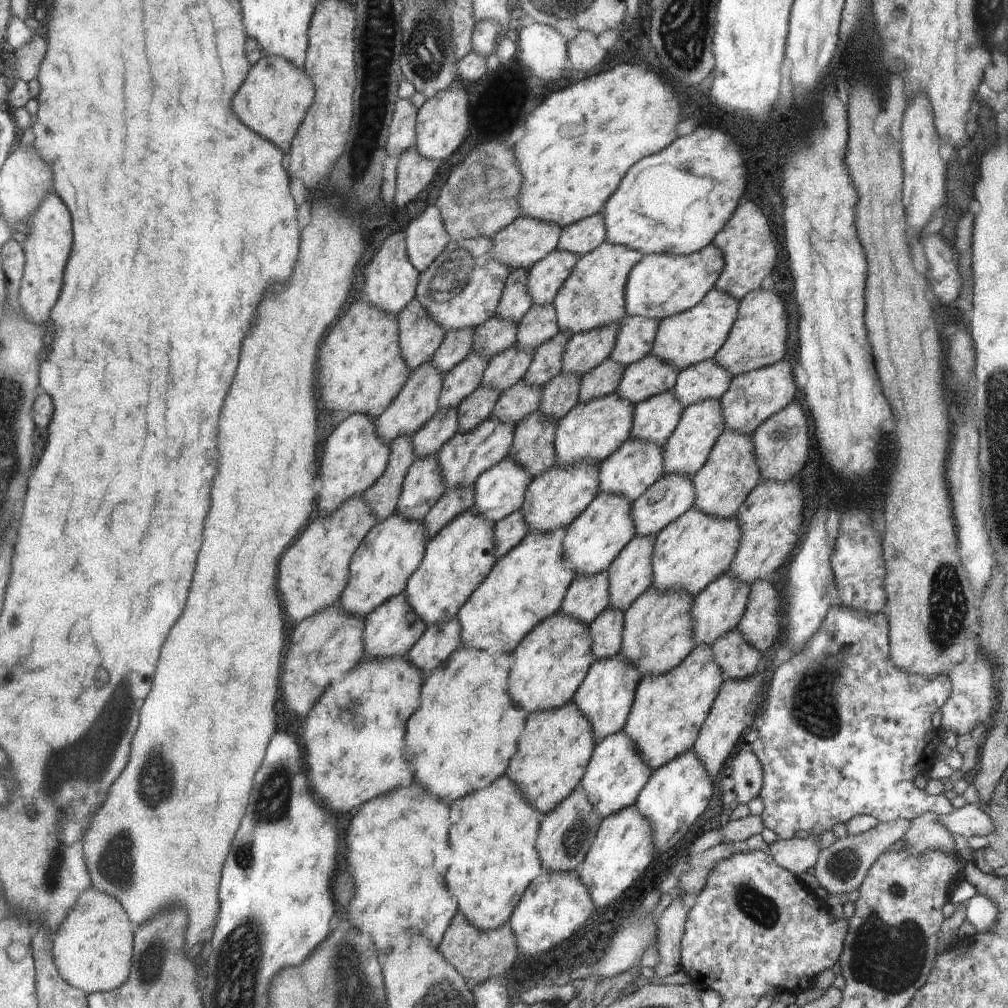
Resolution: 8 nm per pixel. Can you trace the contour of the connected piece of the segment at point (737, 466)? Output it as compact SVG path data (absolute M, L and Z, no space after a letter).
M725 428L712 447L705 466L692 479L697 489L694 508L721 519L736 516L754 487L762 480L752 434Z

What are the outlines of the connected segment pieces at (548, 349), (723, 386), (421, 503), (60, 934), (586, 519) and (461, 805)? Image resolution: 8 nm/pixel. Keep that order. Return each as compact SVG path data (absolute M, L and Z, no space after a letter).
M559 330L550 340L537 346L523 382L543 388L552 377L555 377L561 371L565 346L571 336L570 331Z
M708 359L681 369L673 391L685 407L690 407L708 399L720 400L732 386L733 377L715 359Z
M437 454L417 459L409 468L394 513L409 519L424 520L448 490Z
M92 887L77 900L55 936L55 960L62 976L90 995L114 992L132 976L136 927L116 896Z
M604 491L597 495L598 500L594 500L594 504L589 504L590 512L586 512L586 516L578 515L578 524L570 523L566 528L565 558L574 565L577 575L596 575L597 572L608 570L613 560L637 536L632 517L634 501L622 495Z
M502 776L502 780L498 780L498 784L490 784L490 788L482 788L482 792L474 792L474 796L466 796L466 800L458 800L458 804L450 804L450 824L452 824L450 832L454 832L454 830L458 832L458 836L456 836L458 842L452 842L452 846L454 846L452 852L456 856L452 858L454 864L450 864L450 868L448 868L446 882L450 884L450 894L458 900L458 908L462 908L460 913L466 916L470 924L477 925L482 930L494 930L504 926L511 917L520 897L528 888L528 884L544 870L541 865L542 852L537 851L537 836L542 836L542 819L546 820L546 815L530 804L530 796L527 796L522 788L518 788L518 784L514 784L508 776Z

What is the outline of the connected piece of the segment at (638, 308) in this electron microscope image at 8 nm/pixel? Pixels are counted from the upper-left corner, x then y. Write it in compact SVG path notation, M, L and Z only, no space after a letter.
M713 242L692 255L644 254L628 278L625 291L628 314L651 319L668 319L696 306L712 291L725 268L724 253Z

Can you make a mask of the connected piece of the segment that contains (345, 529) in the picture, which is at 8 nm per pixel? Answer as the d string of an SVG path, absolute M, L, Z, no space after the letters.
M354 495L344 506L340 506L330 515L318 516L306 536L282 556L282 580L278 580L278 590L282 592L282 602L290 614L292 626L338 603L342 591L349 579L349 564L352 554L356 552L365 536L376 526L376 517L362 498Z

